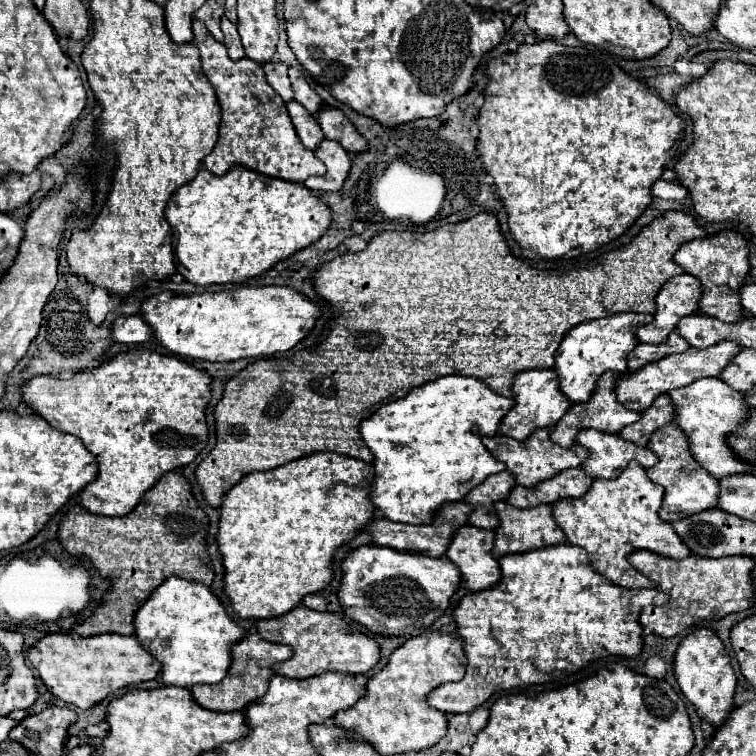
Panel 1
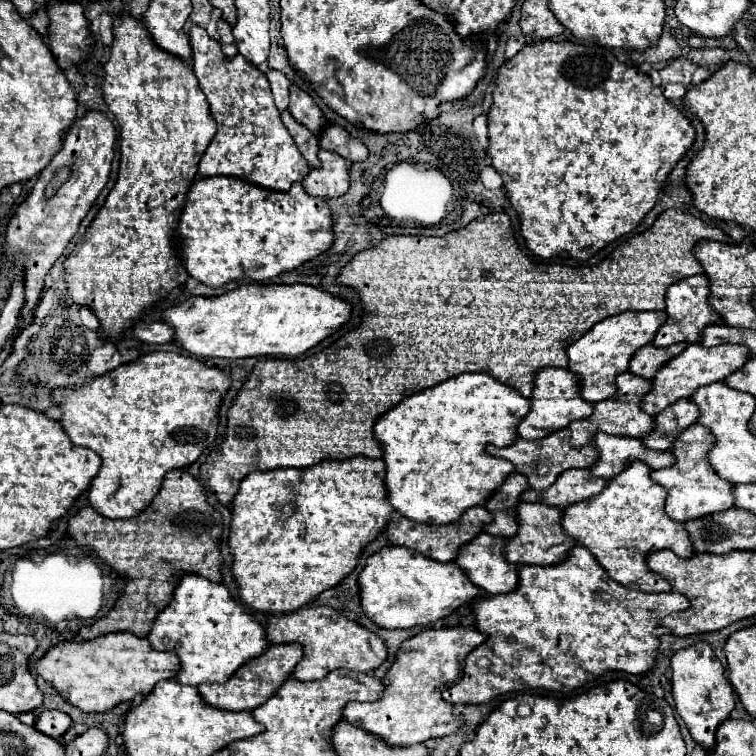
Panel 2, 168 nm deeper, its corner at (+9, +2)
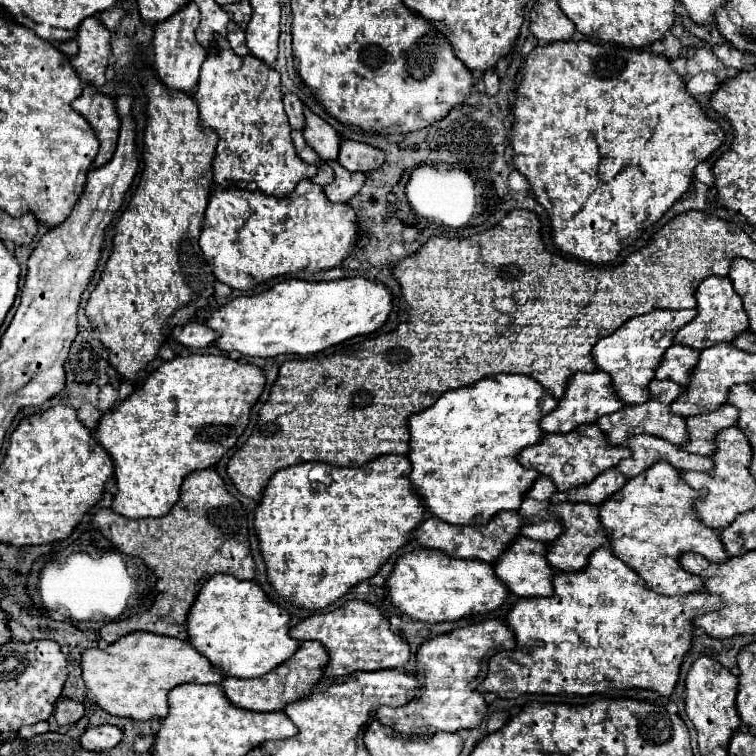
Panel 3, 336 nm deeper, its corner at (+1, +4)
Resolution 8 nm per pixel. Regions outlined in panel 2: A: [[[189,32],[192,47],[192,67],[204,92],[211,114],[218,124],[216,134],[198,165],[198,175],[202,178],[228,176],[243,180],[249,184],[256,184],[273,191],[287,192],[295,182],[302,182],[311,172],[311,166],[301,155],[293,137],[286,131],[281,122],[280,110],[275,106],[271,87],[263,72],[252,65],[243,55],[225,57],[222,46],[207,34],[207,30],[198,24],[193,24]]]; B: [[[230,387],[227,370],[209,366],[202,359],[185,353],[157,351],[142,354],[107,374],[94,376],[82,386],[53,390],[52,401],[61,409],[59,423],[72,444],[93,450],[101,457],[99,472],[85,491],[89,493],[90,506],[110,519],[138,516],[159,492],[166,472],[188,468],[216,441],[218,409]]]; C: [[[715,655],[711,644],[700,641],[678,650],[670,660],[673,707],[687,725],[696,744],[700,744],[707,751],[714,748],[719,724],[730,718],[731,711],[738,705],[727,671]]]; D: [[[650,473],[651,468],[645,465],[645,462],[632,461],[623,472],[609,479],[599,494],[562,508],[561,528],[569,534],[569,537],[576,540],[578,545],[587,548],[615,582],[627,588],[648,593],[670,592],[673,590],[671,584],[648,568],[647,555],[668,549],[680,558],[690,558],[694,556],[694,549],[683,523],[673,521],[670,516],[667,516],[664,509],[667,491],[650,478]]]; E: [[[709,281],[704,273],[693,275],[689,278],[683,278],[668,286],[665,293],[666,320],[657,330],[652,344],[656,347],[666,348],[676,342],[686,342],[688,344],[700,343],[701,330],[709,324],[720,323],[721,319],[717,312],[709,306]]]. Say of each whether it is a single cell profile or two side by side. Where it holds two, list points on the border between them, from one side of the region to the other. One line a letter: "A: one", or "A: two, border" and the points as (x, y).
A: one
B: one
C: one
D: one
E: one

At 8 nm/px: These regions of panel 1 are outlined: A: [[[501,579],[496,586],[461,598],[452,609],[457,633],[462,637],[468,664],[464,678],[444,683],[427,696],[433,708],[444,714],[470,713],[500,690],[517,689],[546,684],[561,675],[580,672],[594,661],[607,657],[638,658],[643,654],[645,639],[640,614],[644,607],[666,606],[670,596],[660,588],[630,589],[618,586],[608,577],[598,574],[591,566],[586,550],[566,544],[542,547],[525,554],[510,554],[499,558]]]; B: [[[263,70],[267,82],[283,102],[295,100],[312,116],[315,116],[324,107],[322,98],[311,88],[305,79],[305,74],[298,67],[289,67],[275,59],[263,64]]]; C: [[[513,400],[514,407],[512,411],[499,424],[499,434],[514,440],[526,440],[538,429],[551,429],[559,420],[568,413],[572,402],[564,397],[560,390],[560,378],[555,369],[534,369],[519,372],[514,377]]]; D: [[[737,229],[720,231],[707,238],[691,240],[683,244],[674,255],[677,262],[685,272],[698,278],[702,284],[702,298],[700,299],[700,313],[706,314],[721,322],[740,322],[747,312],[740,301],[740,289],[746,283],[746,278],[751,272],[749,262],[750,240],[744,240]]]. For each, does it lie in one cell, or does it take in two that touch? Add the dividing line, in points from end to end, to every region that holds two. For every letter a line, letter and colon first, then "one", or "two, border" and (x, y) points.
A: one
B: two, border (289, 67), (288, 76), (294, 99)
C: one
D: one

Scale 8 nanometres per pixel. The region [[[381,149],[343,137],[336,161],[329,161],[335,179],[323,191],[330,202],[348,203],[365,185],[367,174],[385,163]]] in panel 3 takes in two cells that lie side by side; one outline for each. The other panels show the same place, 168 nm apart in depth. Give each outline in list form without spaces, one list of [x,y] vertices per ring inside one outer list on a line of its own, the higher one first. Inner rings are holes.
[[[343,137],[336,162],[349,172],[368,174],[381,168],[385,160],[381,149]]]
[[[329,161],[328,164],[335,173],[335,179],[333,183],[326,184],[323,187],[325,195],[330,202],[348,203],[348,200],[356,196],[362,186],[365,185],[367,174],[364,172],[349,172],[336,161]]]

